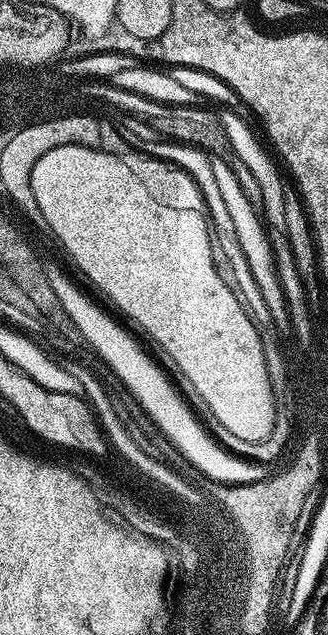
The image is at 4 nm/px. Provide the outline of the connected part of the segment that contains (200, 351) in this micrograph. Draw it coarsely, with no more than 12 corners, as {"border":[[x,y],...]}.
{"border":[[54,147],[32,191],[56,299],[92,279],[203,405],[268,439],[264,344],[208,221],[154,205],[102,149]]}

